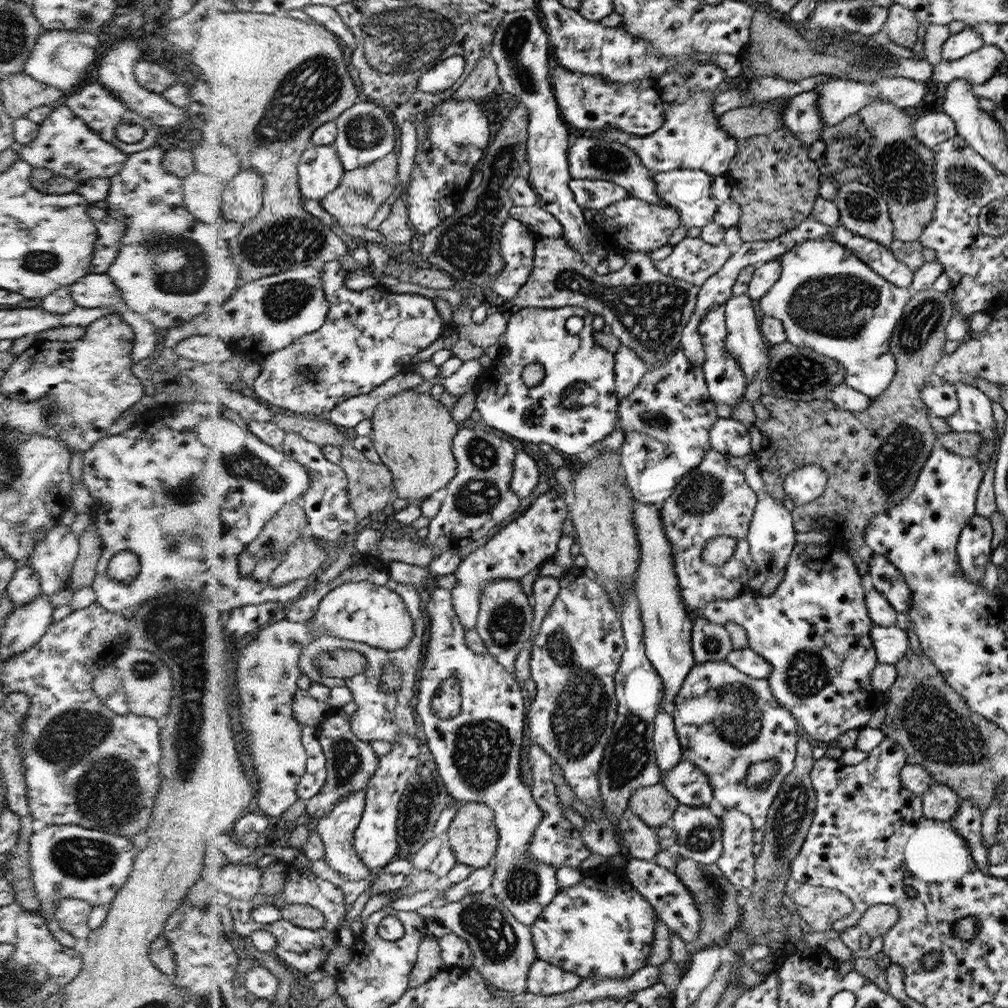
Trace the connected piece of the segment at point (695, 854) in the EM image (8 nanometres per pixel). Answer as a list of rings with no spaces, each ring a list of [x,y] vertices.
[[[678,805],[670,822],[680,846],[679,854],[701,863],[716,863],[723,851],[721,819],[709,808]]]

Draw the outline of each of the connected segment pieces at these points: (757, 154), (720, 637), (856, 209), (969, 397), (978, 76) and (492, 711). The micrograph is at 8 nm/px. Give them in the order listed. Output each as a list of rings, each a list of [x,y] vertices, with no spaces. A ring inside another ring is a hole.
[[[789,127],[747,137],[738,144],[740,148],[727,176],[731,179],[731,199],[741,210],[738,225],[742,242],[774,240],[796,229],[811,216],[820,196],[821,171],[810,159],[808,146],[802,146],[803,142]]]
[[[699,612],[693,613],[692,621],[693,654],[696,656],[696,664],[724,661],[734,650],[729,632],[720,624],[714,624],[704,618]]]
[[[860,181],[844,183],[838,189],[834,202],[840,211],[841,226],[890,249],[895,240],[894,225],[886,198],[875,188]]]
[[[963,382],[954,384],[957,389],[960,408],[950,418],[944,418],[954,432],[980,433],[993,428],[992,401],[975,386]]]
[[[983,45],[959,60],[940,63],[933,66],[932,79],[950,83],[952,80],[968,80],[972,85],[988,82],[995,76],[998,65],[1005,61],[1005,52],[993,45]]]
[[[439,587],[431,591],[427,603],[431,619],[431,640],[428,646],[424,665],[420,669],[420,690],[415,708],[422,720],[427,735],[427,742],[440,768],[439,772],[446,784],[449,794],[461,804],[481,802],[487,804],[496,815],[497,830],[500,832],[500,845],[493,862],[496,863],[491,889],[493,894],[506,907],[514,918],[532,927],[545,908],[560,892],[561,885],[557,879],[557,870],[552,865],[536,861],[529,856],[529,842],[545,816],[544,811],[532,798],[532,791],[524,782],[518,768],[520,750],[522,750],[522,734],[524,734],[524,696],[520,692],[518,681],[510,671],[505,669],[490,653],[475,653],[467,642],[464,625],[458,618],[453,591]],[[450,679],[456,679],[461,685],[461,712],[457,717],[445,719],[434,710],[433,700],[437,690]]]

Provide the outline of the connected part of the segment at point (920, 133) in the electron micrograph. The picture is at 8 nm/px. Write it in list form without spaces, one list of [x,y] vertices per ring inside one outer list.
[[[943,111],[928,113],[915,122],[917,139],[929,149],[957,135],[953,118]]]

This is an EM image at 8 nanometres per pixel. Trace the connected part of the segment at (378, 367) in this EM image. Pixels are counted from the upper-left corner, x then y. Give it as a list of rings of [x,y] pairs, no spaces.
[[[336,260],[324,264],[325,270],[325,290],[327,294],[327,300],[331,303],[331,311],[326,321],[326,324],[316,333],[307,334],[304,337],[300,337],[297,341],[294,341],[292,345],[287,346],[285,349],[273,352],[266,360],[262,362],[262,374],[253,383],[247,386],[248,390],[253,393],[257,398],[260,398],[267,404],[274,406],[276,409],[282,411],[288,411],[294,414],[324,414],[324,412],[333,412],[337,406],[340,406],[342,402],[346,402],[355,396],[362,396],[363,394],[370,394],[374,392],[379,386],[386,384],[388,380],[394,378],[397,374],[405,373],[410,370],[412,362],[414,362],[414,356],[418,356],[422,350],[430,348],[436,340],[442,338],[442,334],[446,332],[448,326],[444,323],[444,320],[440,317],[440,312],[436,307],[436,301],[432,298],[426,298],[426,296],[420,296],[420,294],[393,294],[385,290],[382,286],[368,288],[368,290],[350,290],[347,285],[349,279],[349,272],[344,269],[342,262]]]

